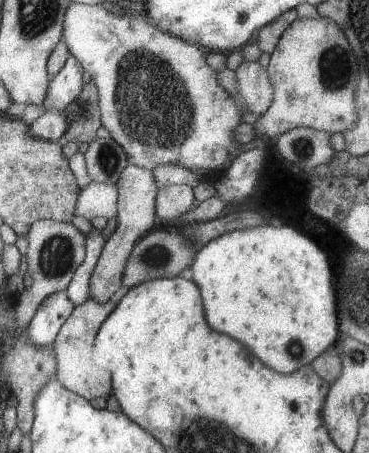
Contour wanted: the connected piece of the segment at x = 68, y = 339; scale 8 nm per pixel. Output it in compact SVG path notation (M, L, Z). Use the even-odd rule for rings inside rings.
M89 298L86 302L75 306L73 313L65 321L53 343L58 359L58 382L69 391L88 400L95 399L95 397L107 399L112 393L111 372L93 365L91 351L93 351L93 342L98 335L99 328L118 303L119 299L100 304L93 298Z

